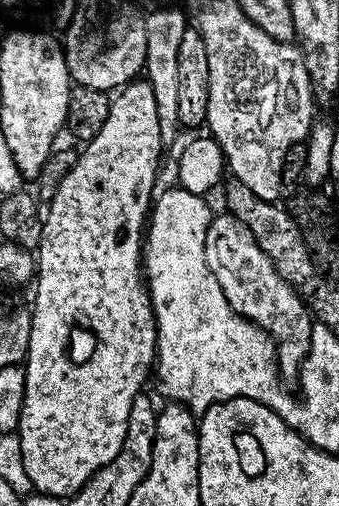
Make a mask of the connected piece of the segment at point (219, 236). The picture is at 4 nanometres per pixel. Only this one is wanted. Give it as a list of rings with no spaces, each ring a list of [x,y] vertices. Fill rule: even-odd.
[[[219,213],[219,217],[218,214],[211,216],[206,232],[204,255],[208,267],[212,275],[216,275],[216,283],[220,283],[220,291],[224,291],[224,299],[228,299],[232,311],[259,325],[275,341],[279,374],[297,374],[310,350],[312,314],[298,290],[280,279],[276,267],[272,267],[272,259],[260,251],[252,231],[232,214]]]

